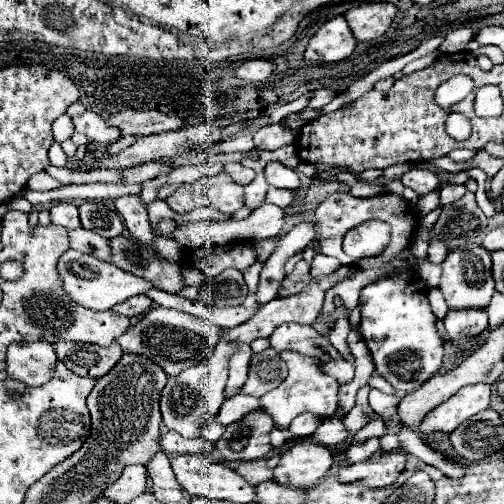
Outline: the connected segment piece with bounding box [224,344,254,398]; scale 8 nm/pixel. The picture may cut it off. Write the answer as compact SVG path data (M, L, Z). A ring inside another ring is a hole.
M242 344L238 348L238 352L230 358L230 376L228 376L228 384L226 384L226 392L224 396L236 396L240 394L246 378L248 378L248 368L250 368L250 360L252 360L252 348L248 344Z

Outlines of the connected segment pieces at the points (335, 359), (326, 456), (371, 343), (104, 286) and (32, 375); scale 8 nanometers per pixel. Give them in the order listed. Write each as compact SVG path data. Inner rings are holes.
M280 324L268 338L276 352L292 350L304 356L316 356L324 364L324 372L336 376L338 384L348 384L354 378L354 366L346 362L326 336L322 336L314 326L302 324Z
M300 442L280 454L280 462L274 468L274 480L278 484L292 486L292 488L310 488L326 476L330 466L332 466L332 454L326 446L322 446L318 442Z
M388 272L376 282L370 282L360 292L362 322L360 334L364 336L376 370L396 388L414 392L430 380L442 366L444 338L436 330L436 316L430 310L428 286L416 272Z
M66 250L60 256L60 276L64 280L64 290L66 294L70 294L70 298L78 304L82 304L84 308L92 308L92 310L110 310L114 304L120 304L136 294L144 294L146 290L152 288L152 282L144 280L144 278L136 278L120 268L116 268L110 262L100 262L90 254L84 252L76 252L76 250ZM66 258L66 272L62 270L62 260Z
M14 342L6 352L8 378L24 382L26 386L46 384L56 370L54 346L46 342Z

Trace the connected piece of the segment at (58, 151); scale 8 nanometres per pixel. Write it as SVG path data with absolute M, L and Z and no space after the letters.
M54 142L50 148L50 164L52 166L66 166L66 154L58 142Z

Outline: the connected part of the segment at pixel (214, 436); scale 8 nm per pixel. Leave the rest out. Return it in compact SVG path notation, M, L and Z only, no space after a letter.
M212 420L212 422L208 422L208 424L200 430L200 434L202 434L206 440L216 442L216 440L224 434L224 426L222 426L222 424L218 424L216 420Z

